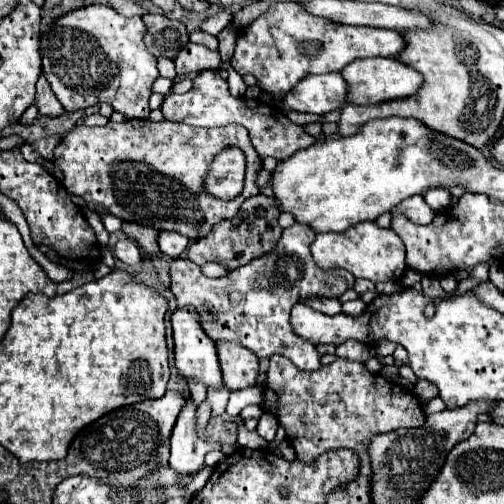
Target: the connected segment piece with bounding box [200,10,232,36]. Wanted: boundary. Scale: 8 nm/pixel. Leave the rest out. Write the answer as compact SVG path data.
M222 10L222 12L218 12L218 14L214 14L214 16L210 16L210 18L206 18L202 24L200 24L200 30L204 30L204 32L208 32L208 34L218 34L218 32L222 32L224 28L226 28L226 24L232 20L232 14L228 12L228 10Z

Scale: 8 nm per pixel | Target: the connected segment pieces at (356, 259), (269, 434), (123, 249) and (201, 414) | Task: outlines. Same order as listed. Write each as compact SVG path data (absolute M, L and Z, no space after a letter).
M360 222L340 234L316 234L312 242L312 256L322 270L344 268L354 276L372 280L372 282L400 282L406 272L404 262L404 244L394 234L392 228L380 228L376 222Z
M264 412L256 430L258 430L258 434L260 434L266 442L272 442L274 436L276 436L276 430L278 430L278 420L276 420L272 414L266 414L266 412Z
M126 238L126 240L120 240L120 242L116 244L114 252L116 252L116 256L118 256L124 264L128 264L128 266L140 264L140 260L142 260L142 256L140 256L140 248L136 246L134 240L128 240L128 238Z
M204 400L204 402L198 406L198 436L200 436L200 438L204 438L204 426L206 426L208 418L210 418L210 406L208 406L208 402Z

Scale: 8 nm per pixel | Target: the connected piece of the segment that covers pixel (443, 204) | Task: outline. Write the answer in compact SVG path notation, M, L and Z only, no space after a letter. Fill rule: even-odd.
M434 188L434 190L428 190L424 194L424 200L430 204L432 210L436 212L442 212L446 208L450 208L450 192L442 190L442 188Z

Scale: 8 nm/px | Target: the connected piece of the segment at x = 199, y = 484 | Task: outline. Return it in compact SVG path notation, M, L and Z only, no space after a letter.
M205 466L202 470L200 470L194 476L194 480L188 484L186 497L191 499L194 494L197 494L205 486L206 482L208 481L207 479L210 478L214 471L215 468L209 466Z

